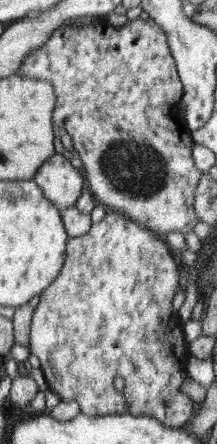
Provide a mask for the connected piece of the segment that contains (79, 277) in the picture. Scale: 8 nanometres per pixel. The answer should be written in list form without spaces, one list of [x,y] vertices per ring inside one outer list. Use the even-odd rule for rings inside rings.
[[[119,212],[107,214],[98,224],[93,224],[88,233],[74,237],[69,242],[69,252],[66,253],[65,268],[61,270],[59,277],[42,293],[38,307],[33,312],[30,331],[30,354],[40,360],[42,372],[49,389],[60,394],[62,402],[76,402],[81,412],[91,417],[99,417],[107,414],[130,413],[134,416],[148,415],[156,418],[170,428],[185,427],[196,413],[197,404],[190,396],[181,391],[184,384],[184,373],[189,354],[189,343],[184,337],[183,325],[178,312],[172,305],[172,300],[177,291],[183,288],[185,268],[177,266],[177,255],[166,246],[166,242],[160,239],[160,235],[151,229],[141,227],[139,223],[129,219]]]

